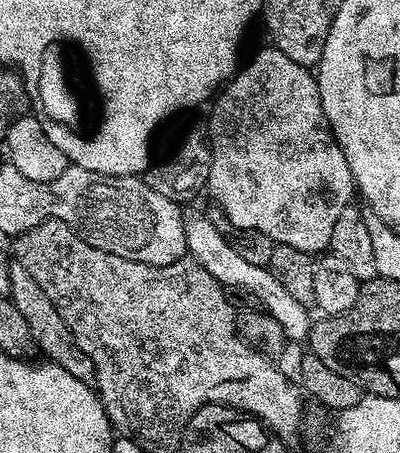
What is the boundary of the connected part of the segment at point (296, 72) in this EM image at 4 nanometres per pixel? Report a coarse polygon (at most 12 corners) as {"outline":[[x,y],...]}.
{"outline":[[266,45],[210,115],[227,221],[325,252],[356,188],[311,68]]}

